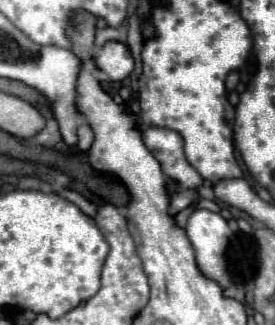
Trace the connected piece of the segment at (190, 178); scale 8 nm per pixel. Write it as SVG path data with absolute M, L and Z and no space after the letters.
M147 127L143 131L143 141L147 149L155 155L155 159L161 163L163 173L171 181L177 181L181 189L197 189L203 183L201 175L197 175L197 171L187 163L181 135L177 135L177 131Z

